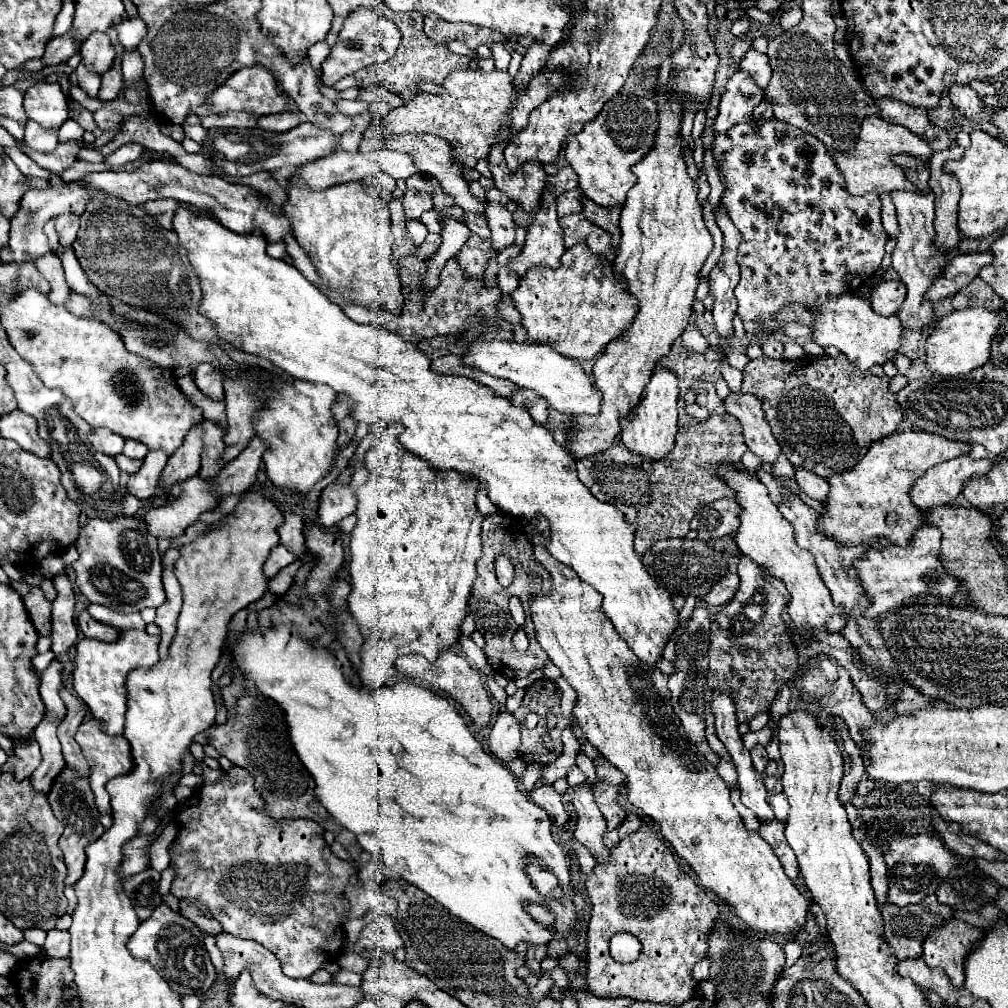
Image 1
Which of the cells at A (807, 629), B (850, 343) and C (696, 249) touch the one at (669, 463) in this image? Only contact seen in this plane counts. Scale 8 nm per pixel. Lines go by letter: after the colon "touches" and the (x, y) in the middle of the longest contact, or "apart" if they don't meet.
A: touches (724, 478)
B: apart
C: touches (600, 452)

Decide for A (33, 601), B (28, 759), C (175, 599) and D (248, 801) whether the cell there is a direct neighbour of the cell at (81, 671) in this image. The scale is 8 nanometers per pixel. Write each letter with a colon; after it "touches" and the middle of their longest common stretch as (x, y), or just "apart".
A: apart
B: apart
C: touches (157, 647)
D: apart

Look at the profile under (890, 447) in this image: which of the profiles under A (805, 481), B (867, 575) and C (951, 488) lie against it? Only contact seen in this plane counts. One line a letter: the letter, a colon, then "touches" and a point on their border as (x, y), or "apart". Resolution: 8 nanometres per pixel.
A: touches (828, 491)
B: touches (899, 544)
C: touches (924, 474)

